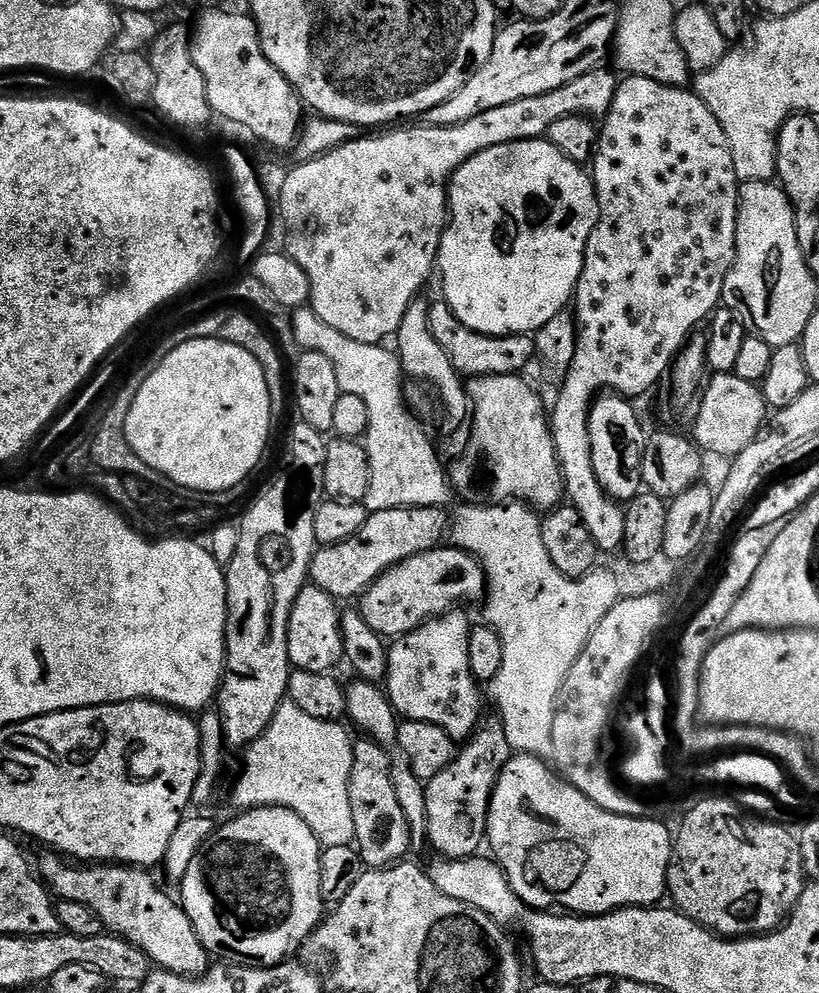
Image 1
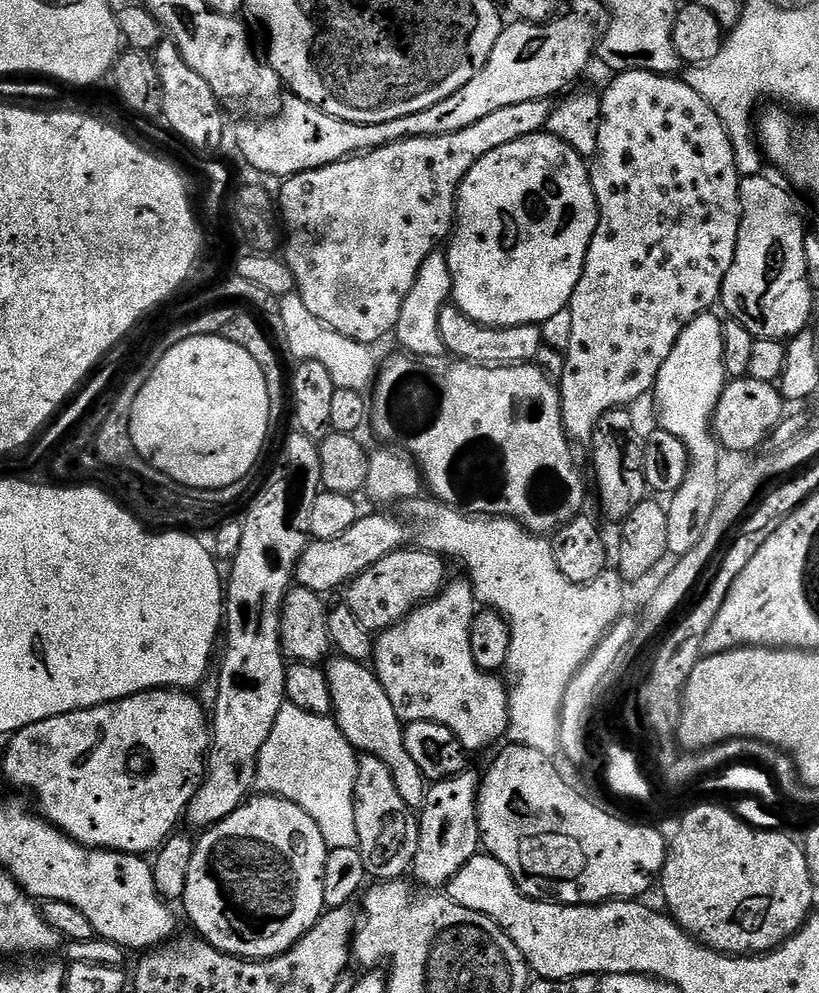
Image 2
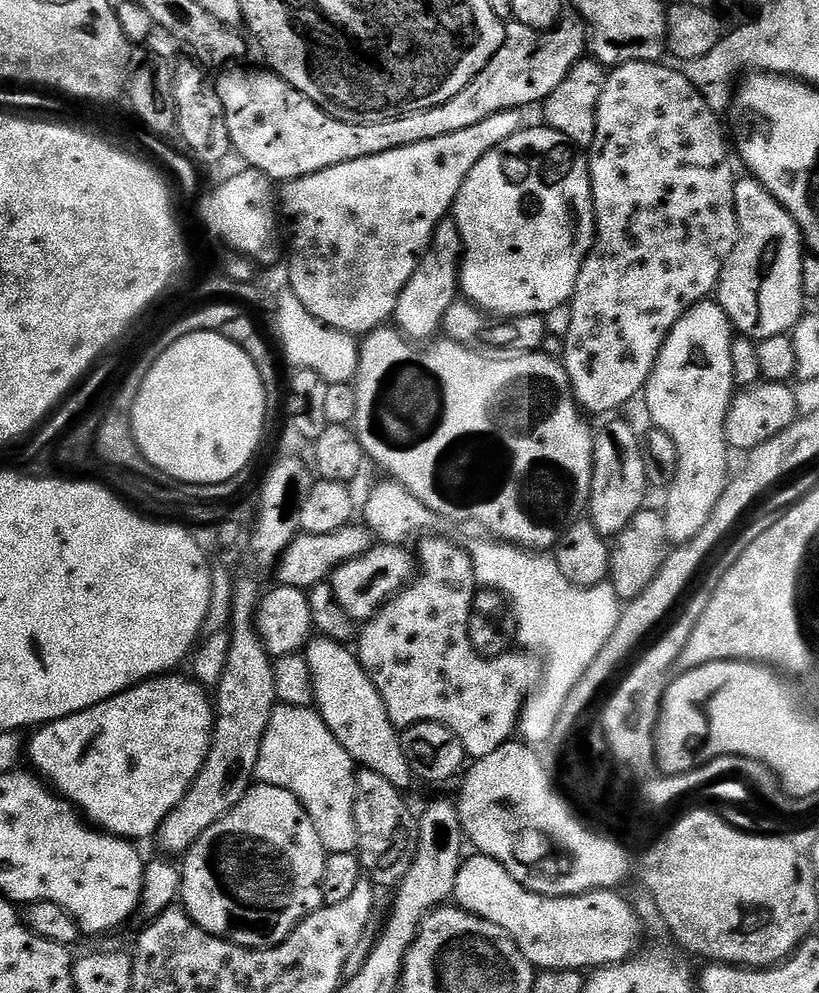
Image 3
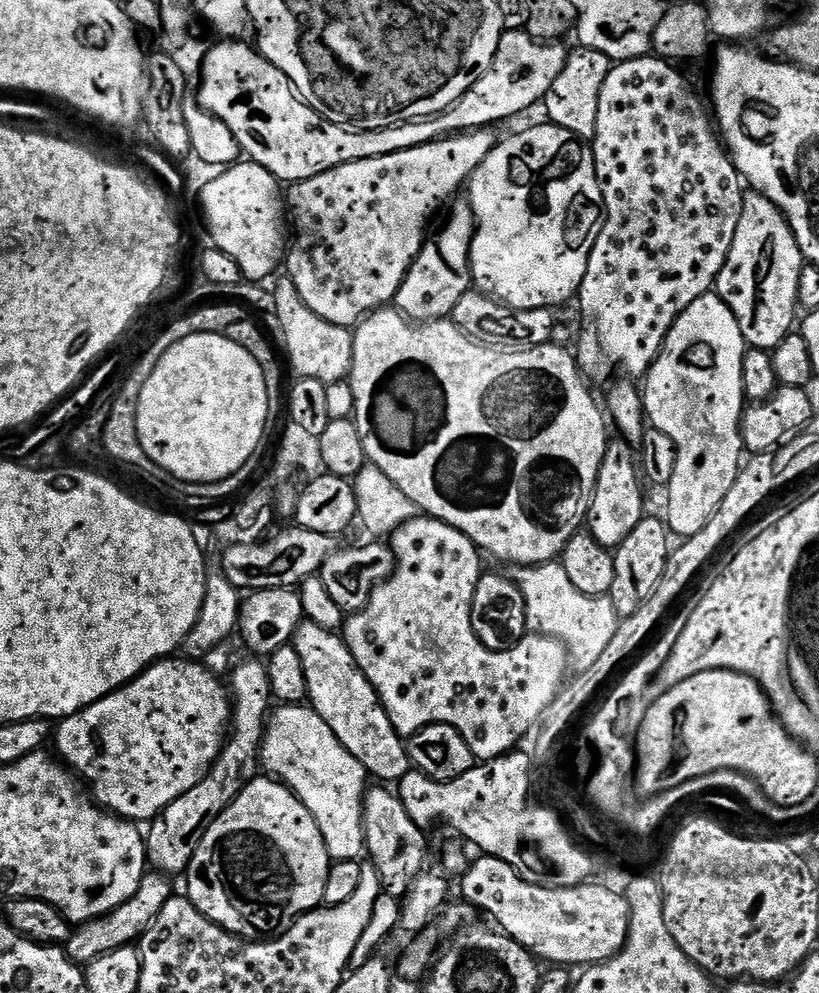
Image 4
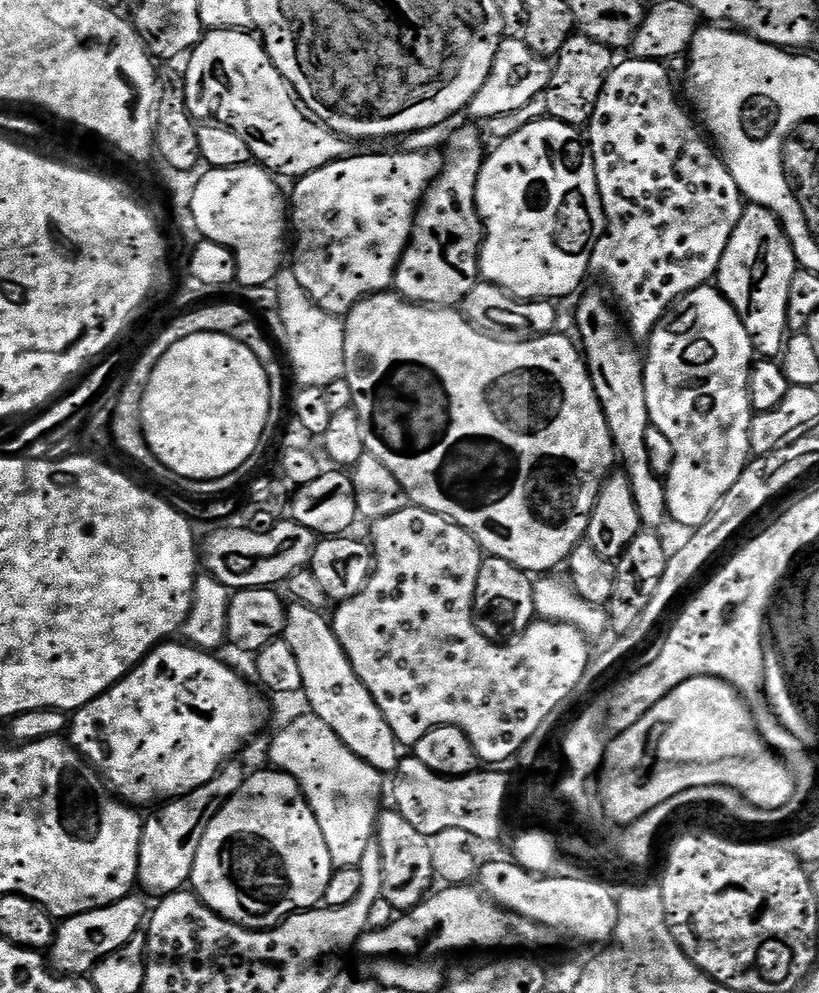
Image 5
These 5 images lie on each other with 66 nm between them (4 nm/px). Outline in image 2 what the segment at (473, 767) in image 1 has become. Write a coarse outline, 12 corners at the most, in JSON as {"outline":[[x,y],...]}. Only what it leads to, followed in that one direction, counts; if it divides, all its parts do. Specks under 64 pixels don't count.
{"outline":[[482,776],[435,781],[418,809],[417,885],[443,889],[481,851]]}

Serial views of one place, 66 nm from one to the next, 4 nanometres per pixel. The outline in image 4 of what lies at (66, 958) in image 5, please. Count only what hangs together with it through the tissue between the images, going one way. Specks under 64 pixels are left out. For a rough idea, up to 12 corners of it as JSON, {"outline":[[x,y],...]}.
{"outline":[[167,875],[142,878],[134,898],[68,937],[87,966],[135,945],[174,895]]}

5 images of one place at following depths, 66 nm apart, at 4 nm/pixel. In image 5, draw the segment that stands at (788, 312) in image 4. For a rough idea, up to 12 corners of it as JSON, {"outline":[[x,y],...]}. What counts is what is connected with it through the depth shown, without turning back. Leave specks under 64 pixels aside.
{"outline":[[748,204],[714,280],[752,347],[790,332],[796,255],[780,220]]}

